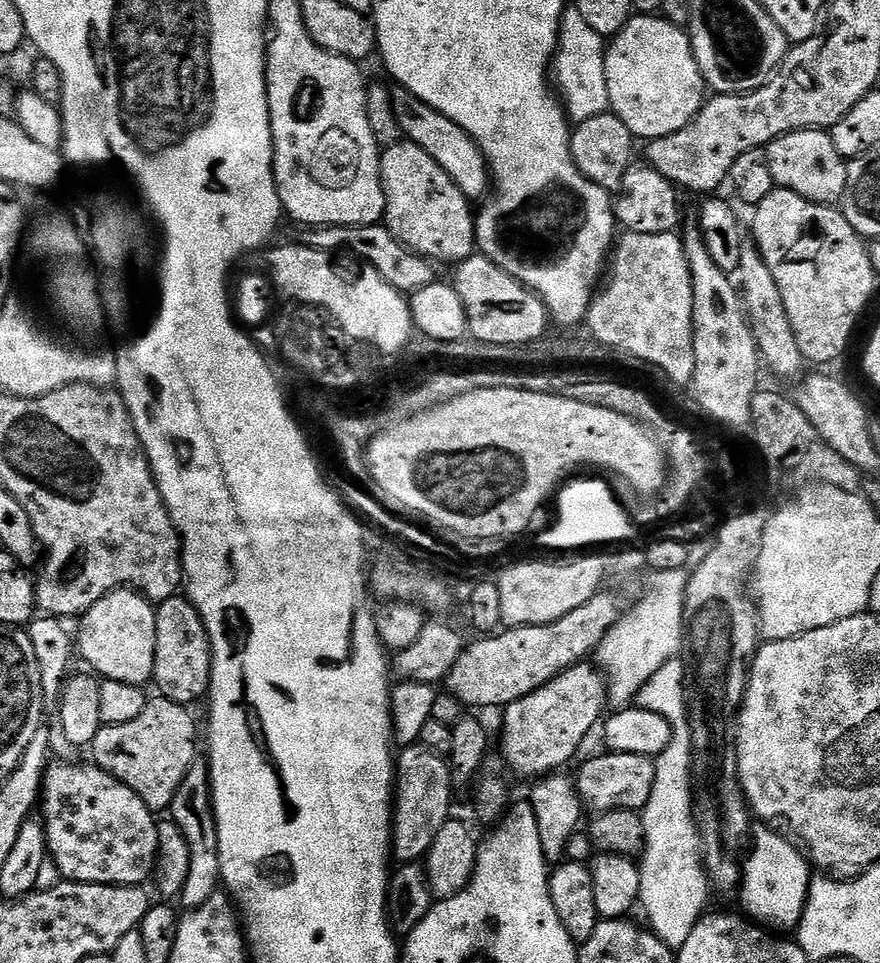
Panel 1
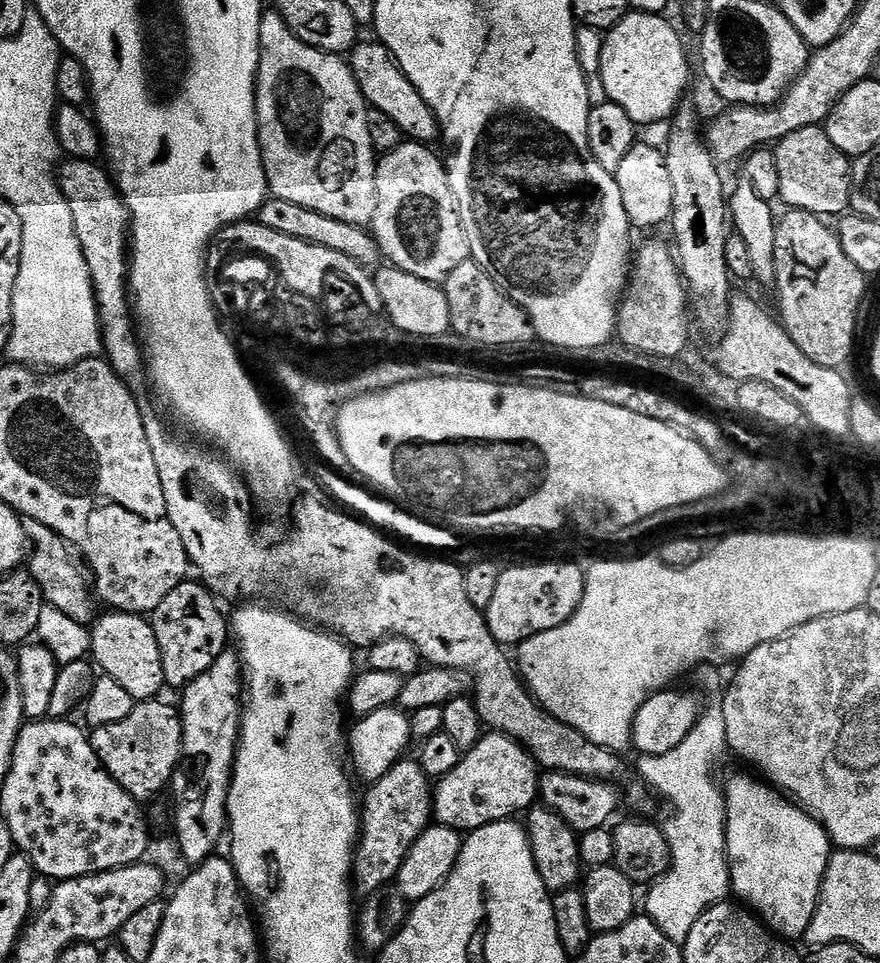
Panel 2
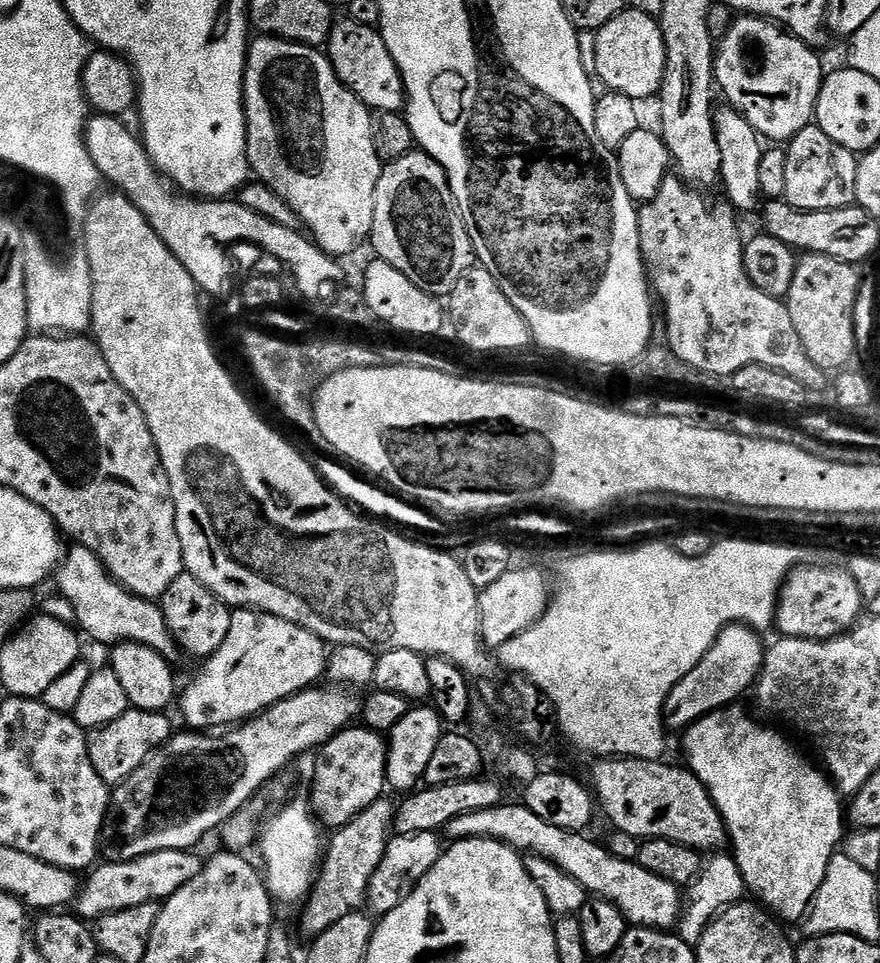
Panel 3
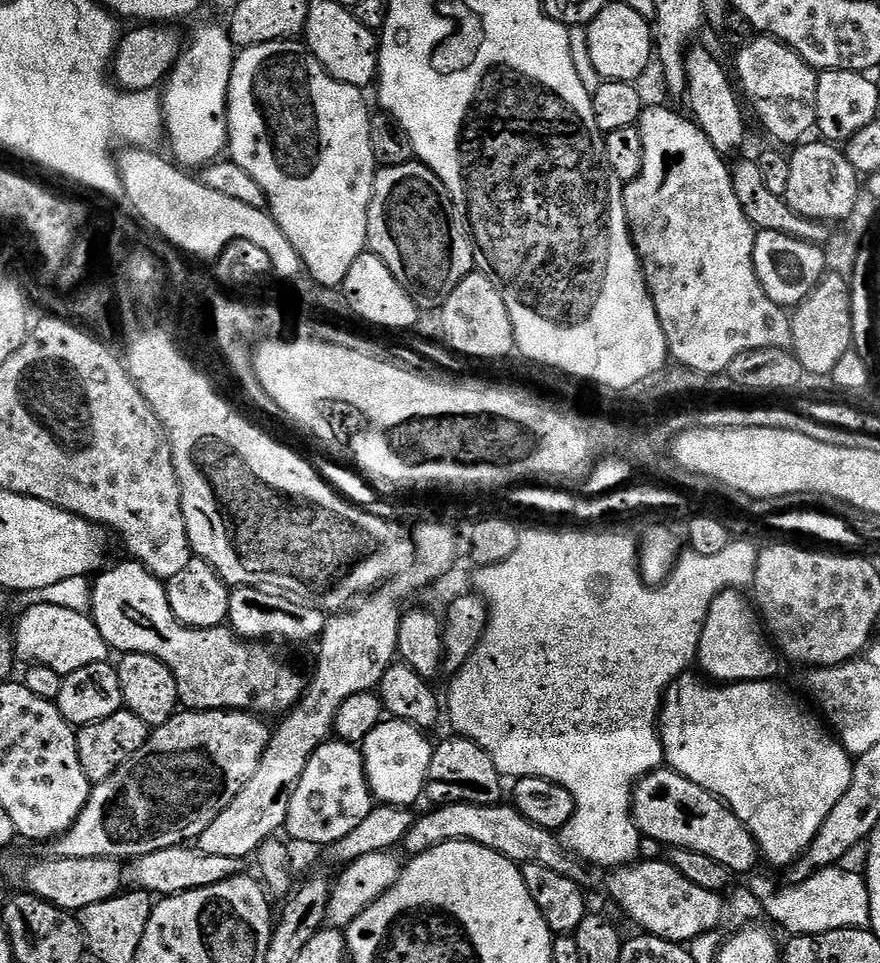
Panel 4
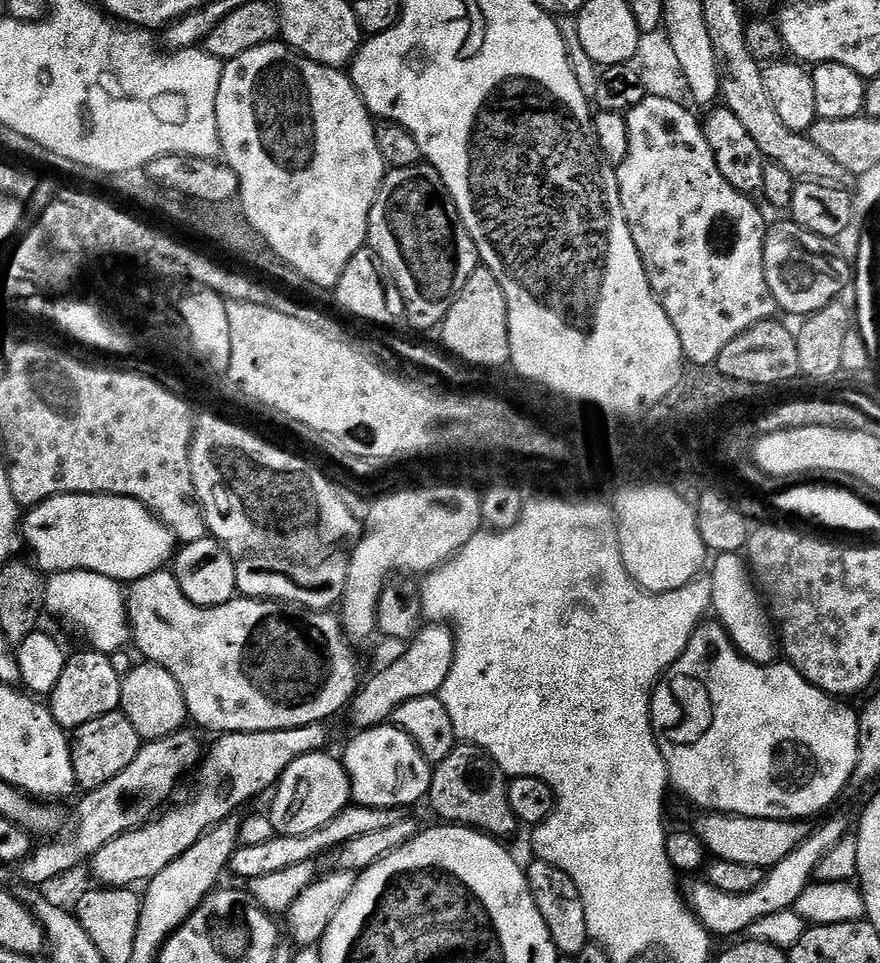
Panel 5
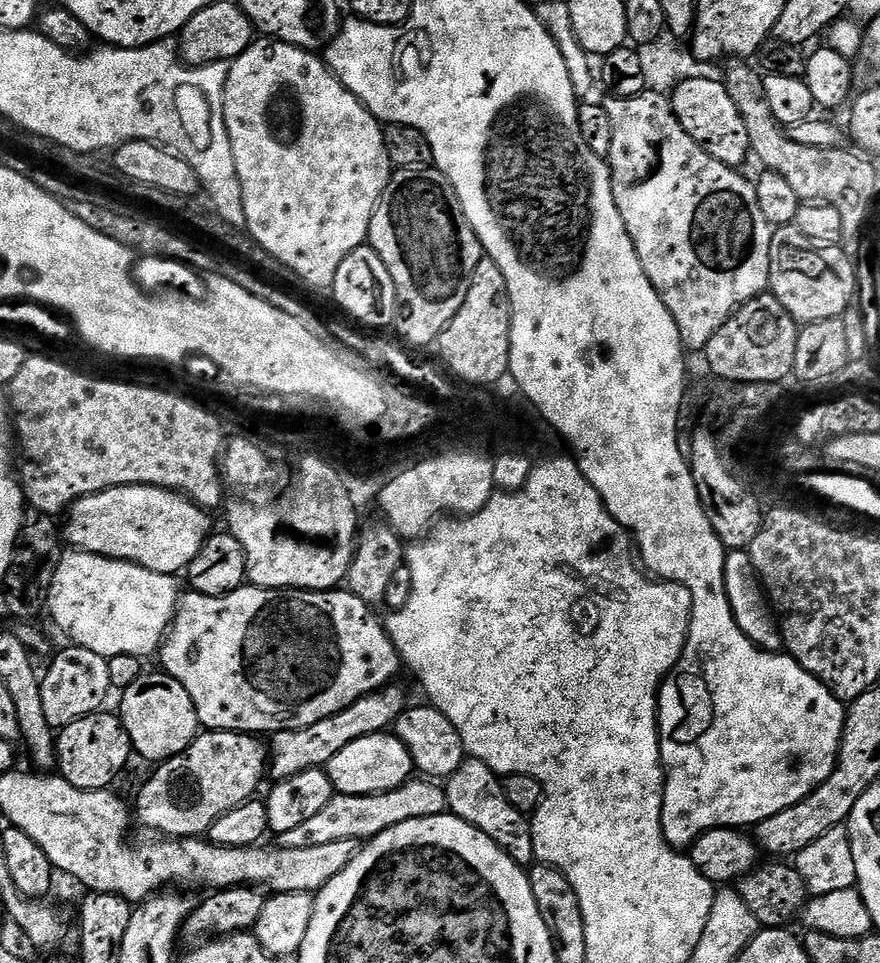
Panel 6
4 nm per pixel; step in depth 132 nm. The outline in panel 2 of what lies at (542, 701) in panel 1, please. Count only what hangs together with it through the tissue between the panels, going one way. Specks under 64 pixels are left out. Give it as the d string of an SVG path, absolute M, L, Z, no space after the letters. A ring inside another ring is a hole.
M489 731L481 736L480 741L467 749L460 757L460 764L450 770L450 774L439 777L432 790L432 814L435 823L444 824L454 831L467 834L494 820L510 820L527 813L537 803L540 794L541 769L528 749L505 736L502 732Z

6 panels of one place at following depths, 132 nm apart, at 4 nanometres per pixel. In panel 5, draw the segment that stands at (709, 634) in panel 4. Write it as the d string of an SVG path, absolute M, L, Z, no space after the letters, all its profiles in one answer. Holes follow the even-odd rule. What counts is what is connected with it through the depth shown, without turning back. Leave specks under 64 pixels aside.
M722 552L711 561L710 572L711 568L711 611L714 616L716 612L715 619L728 631L734 646L747 660L756 664L773 663L778 656L778 636L745 557L739 552Z

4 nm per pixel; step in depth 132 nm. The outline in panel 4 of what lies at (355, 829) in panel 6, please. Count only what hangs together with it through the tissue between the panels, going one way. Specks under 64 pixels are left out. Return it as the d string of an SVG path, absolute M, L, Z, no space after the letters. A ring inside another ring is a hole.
M196 846L158 850L154 854L135 857L131 864L132 869L129 867L126 872L127 883L133 889L155 894L160 898L176 896L179 892L214 886L218 882L228 880L231 876L241 875L245 871L244 866L246 866L244 860L226 858L222 854L206 854Z

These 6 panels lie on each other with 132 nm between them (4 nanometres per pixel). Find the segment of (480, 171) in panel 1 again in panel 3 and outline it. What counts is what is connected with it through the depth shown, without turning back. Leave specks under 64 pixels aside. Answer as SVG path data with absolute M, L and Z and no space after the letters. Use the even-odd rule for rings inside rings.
M351 18L343 19L337 19L333 23L332 33L328 35L326 43L326 55L337 78L369 110L400 112L406 104L404 83L390 50L386 50L386 42L382 34L373 25L360 24Z

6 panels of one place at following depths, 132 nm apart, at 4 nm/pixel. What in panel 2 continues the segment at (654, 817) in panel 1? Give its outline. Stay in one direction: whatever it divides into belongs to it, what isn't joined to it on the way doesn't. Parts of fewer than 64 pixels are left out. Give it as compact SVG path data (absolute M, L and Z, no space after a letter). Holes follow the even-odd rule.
M709 662L707 664L697 665L696 668L693 669L692 678L695 680L706 690L708 691L707 698L704 698L705 708L701 711L701 716L699 718L699 722L697 722L694 726L694 729L691 730L690 734L686 736L682 740L682 744L675 747L674 750L670 750L667 754L658 754L658 755L641 755L638 759L638 770L642 777L640 777L645 785L652 789L658 796L659 794L668 799L668 804L670 806L670 816L667 818L666 822L663 821L662 827L664 829L664 836L667 838L667 842L671 847L671 866L667 869L667 871L660 877L659 880L655 881L649 887L649 894L646 900L646 908L644 908L645 913L651 917L652 921L659 927L660 930L671 941L675 944L683 945L686 938L689 937L690 931L694 928L695 922L698 922L698 918L702 916L702 914L708 909L708 907L712 907L715 904L723 903L731 893L731 884L732 884L732 872L729 870L729 862L728 862L728 835L727 835L727 822L728 822L728 811L726 810L725 804L725 796L723 787L718 784L716 780L716 766L723 760L724 753L729 753L728 746L728 735L726 734L726 716L725 716L725 691L726 691L726 682L722 680L722 674L719 670L721 668L719 665L715 663Z

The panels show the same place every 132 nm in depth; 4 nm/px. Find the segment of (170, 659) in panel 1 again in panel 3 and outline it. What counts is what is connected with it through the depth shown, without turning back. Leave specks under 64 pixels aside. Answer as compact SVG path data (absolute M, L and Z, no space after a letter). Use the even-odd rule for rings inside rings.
M187 574L174 578L174 582L170 582L170 590L166 590L162 598L162 607L166 626L172 631L181 653L189 652L192 656L207 658L216 653L222 642L226 642L233 609L223 604L213 592L206 590L198 578Z

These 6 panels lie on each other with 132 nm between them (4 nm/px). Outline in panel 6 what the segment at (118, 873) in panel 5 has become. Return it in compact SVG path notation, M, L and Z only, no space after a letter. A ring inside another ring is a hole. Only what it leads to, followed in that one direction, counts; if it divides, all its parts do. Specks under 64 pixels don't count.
M211 730L201 731L200 735L197 736L196 740L194 742L190 742L190 746L186 746L186 750L182 750L182 754L178 754L174 758L170 758L169 760L163 761L163 763L161 763L159 765L159 767L157 767L157 768L160 768L160 769L158 769L157 772L154 773L153 776L150 777L149 780L146 781L145 784L141 786L140 793L138 793L137 796L136 796L136 808L135 808L135 804L134 804L135 819L136 819L136 816L137 816L137 818L140 819L141 826L144 827L144 828L149 828L149 830L152 831L152 834L163 834L165 837L168 837L168 838L200 838L200 837L203 837L210 830L210 826L214 826L214 822L218 822L218 818L222 818L222 814L226 814L230 810L234 810L238 806L242 806L243 804L245 804L245 802L247 802L248 800L253 799L253 797L255 797L257 795L257 793L259 793L259 792L256 792L256 791L259 790L260 783L263 782L264 776L265 776L265 780L266 780L266 773L269 771L269 768L270 768L270 752L269 752L269 749L266 747L265 741L264 741L264 744L263 744L263 742L260 741L260 740L263 740L263 739L261 739L261 737L259 735L249 734L249 733L246 733L246 732L214 732L214 731L211 731Z

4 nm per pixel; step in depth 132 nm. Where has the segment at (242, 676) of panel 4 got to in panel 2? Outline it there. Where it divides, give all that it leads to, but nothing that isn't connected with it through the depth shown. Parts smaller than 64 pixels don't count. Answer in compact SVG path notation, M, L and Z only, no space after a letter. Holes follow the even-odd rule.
M25 519L24 533L30 545L26 568L31 572L34 582L38 582L45 605L56 607L74 622L87 625L93 619L94 588L90 583L90 569L84 557L54 530L50 530L50 526L42 526L42 522Z

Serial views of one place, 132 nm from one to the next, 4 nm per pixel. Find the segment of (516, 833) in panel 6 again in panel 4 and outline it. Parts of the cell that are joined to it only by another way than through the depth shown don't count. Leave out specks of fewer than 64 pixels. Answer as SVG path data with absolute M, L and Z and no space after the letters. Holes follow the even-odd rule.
M459 734L453 737L453 740L437 743L432 749L428 781L424 787L424 796L429 800L427 803L432 806L454 802L470 802L478 806L501 803L506 796L506 784L500 771L494 766L490 754L486 754L482 746L478 746L472 740L464 739Z

